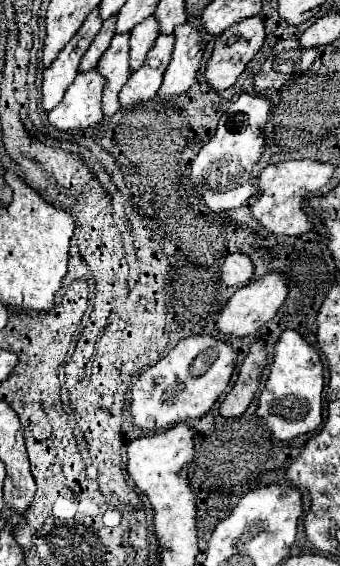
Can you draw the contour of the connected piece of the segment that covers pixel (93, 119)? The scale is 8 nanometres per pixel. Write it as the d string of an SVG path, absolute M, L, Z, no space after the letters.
M97 70L77 74L73 84L67 88L63 100L49 112L51 126L75 132L97 126L103 118L101 92L105 78Z

